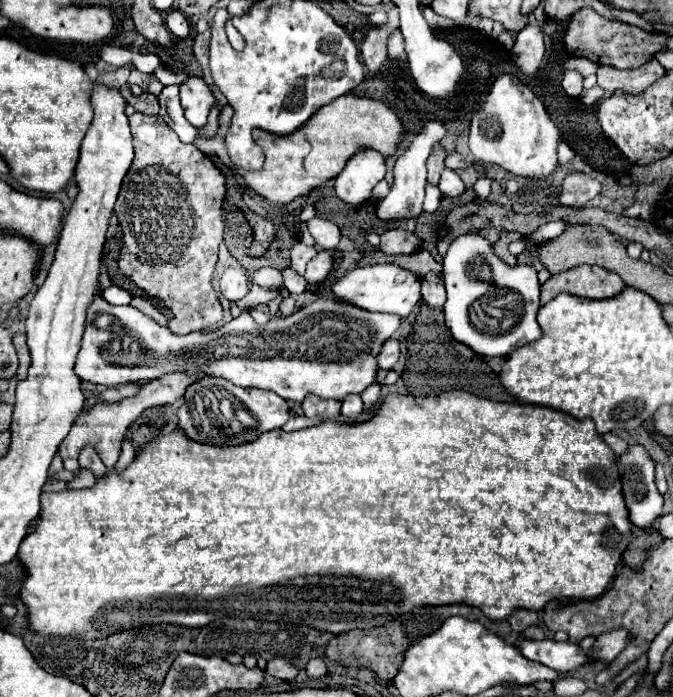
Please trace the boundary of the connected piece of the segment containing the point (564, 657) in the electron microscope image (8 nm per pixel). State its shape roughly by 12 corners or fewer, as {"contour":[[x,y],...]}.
{"contour":[[524,639],[518,651],[554,671],[588,663],[590,651],[552,639]]}

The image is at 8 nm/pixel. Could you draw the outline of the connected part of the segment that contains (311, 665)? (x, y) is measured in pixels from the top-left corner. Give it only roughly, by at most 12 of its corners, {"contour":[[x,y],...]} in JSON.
{"contour":[[310,659],[306,665],[308,677],[314,679],[326,673],[322,659]]}

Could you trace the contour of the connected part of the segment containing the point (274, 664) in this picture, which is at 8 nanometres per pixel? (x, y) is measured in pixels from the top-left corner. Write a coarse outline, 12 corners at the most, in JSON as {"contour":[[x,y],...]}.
{"contour":[[286,659],[268,661],[270,675],[294,681],[298,669]]}

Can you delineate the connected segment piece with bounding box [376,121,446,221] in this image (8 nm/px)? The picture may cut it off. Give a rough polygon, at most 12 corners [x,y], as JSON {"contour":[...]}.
{"contour":[[424,121],[394,165],[394,185],[378,205],[380,219],[422,211],[426,159],[446,135]]}

